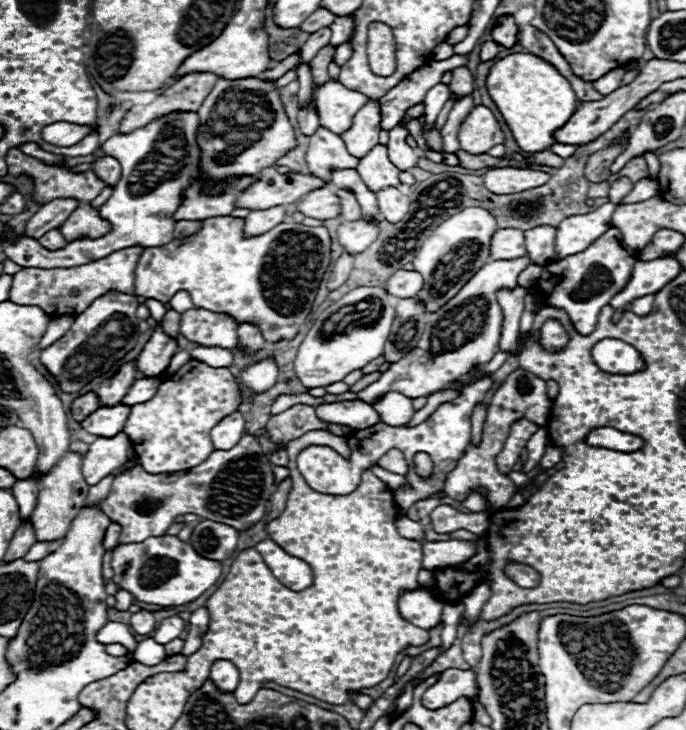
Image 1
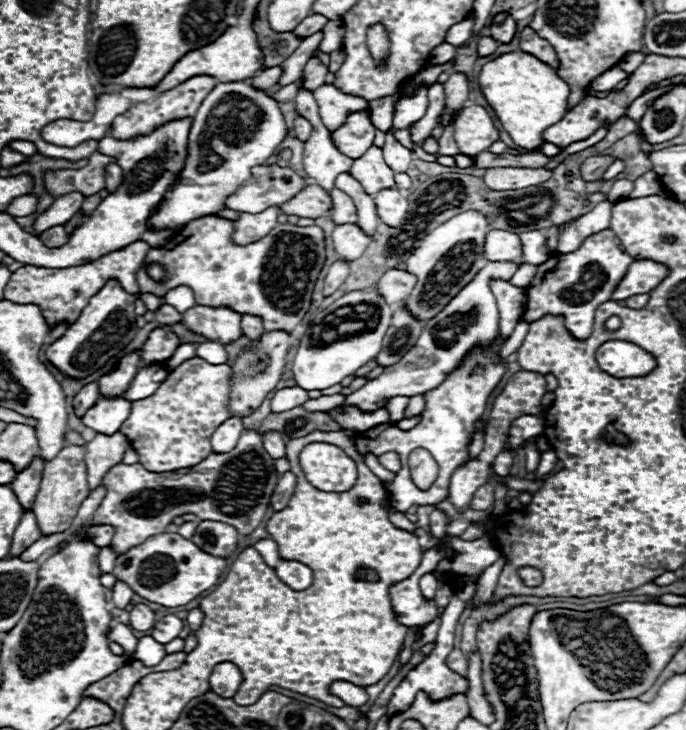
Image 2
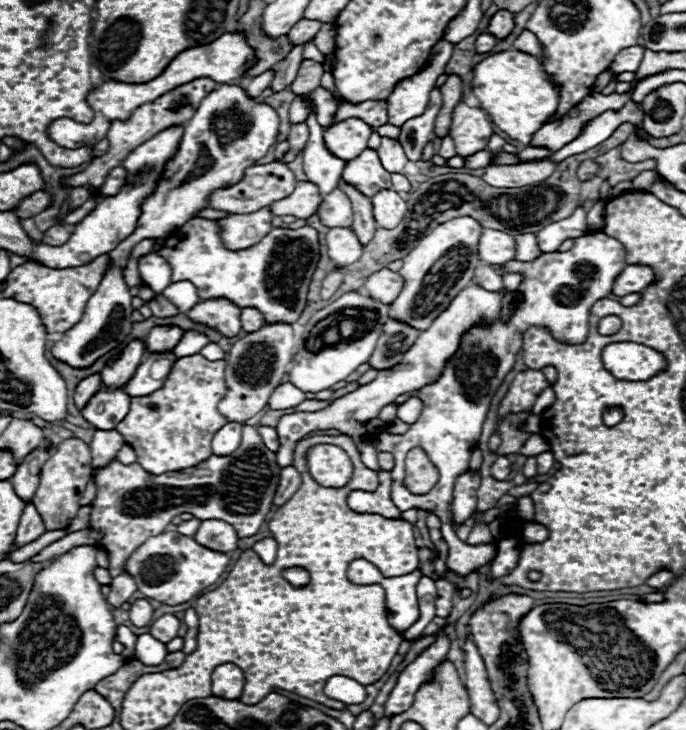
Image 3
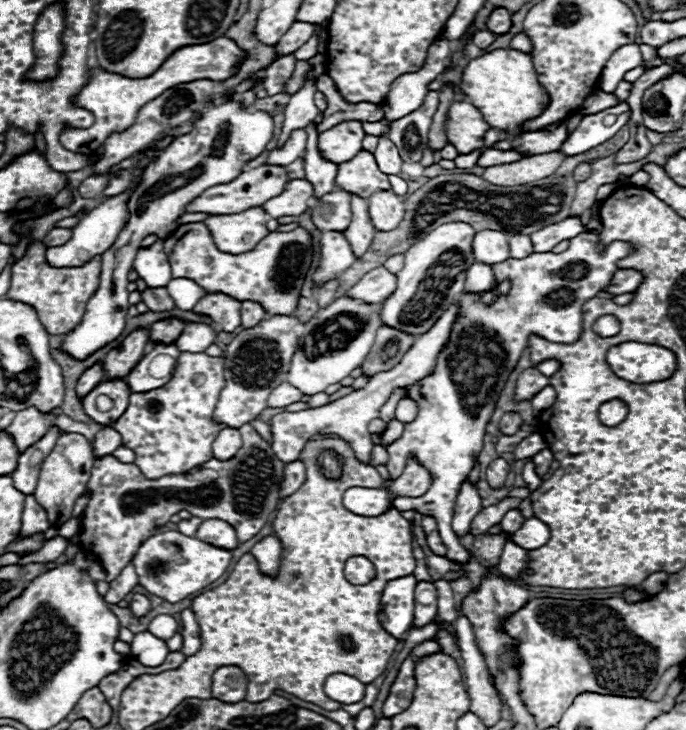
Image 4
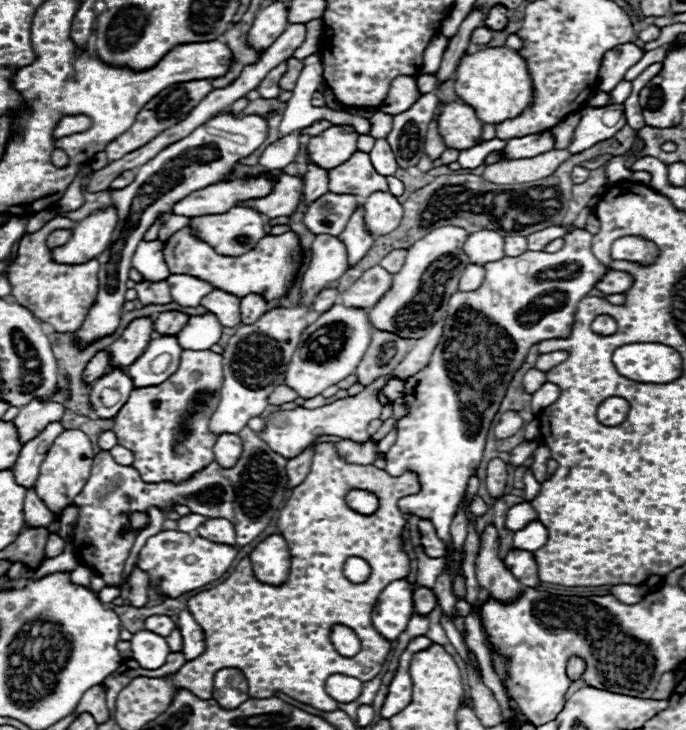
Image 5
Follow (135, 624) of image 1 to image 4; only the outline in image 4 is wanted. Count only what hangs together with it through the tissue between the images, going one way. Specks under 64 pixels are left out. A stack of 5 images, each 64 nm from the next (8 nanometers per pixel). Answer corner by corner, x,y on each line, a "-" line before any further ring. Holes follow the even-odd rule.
134,594
132,602
130,602
130,610
132,610
134,618
142,618
152,610
152,606
150,606
150,600
144,594

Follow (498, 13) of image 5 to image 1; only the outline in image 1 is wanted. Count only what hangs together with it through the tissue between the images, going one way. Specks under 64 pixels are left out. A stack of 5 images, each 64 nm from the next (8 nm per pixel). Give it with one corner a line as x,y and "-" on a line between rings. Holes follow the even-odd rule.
502,16
492,28
492,40
504,48
512,48
518,42
518,26
512,16

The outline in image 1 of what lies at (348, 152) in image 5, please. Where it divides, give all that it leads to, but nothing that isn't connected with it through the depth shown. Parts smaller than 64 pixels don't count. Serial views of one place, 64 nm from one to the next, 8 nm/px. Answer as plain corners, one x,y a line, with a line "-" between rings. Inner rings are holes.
370,100
364,104
364,108
354,116
354,124
348,132
342,134
346,148
354,154
354,156
366,156
366,152
370,152
370,148
374,148
378,144
380,138
380,102
378,100

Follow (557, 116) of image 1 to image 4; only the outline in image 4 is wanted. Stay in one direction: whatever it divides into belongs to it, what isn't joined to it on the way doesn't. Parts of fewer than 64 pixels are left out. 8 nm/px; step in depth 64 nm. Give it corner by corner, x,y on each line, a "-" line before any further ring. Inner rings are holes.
512,48
494,50
470,60
464,70
460,90
474,100
474,106
484,114
490,126
506,130
510,136
520,136
522,124
538,118
550,104
550,96
538,82
530,54
522,54

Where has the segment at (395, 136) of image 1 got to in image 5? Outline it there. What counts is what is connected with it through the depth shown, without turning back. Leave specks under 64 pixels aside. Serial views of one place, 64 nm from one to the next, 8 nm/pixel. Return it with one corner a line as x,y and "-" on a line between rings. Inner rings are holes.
384,138
376,140
376,144
370,152
370,160
372,160
372,166
376,168
376,172
382,176
392,176
398,170
398,162
394,158
394,152

